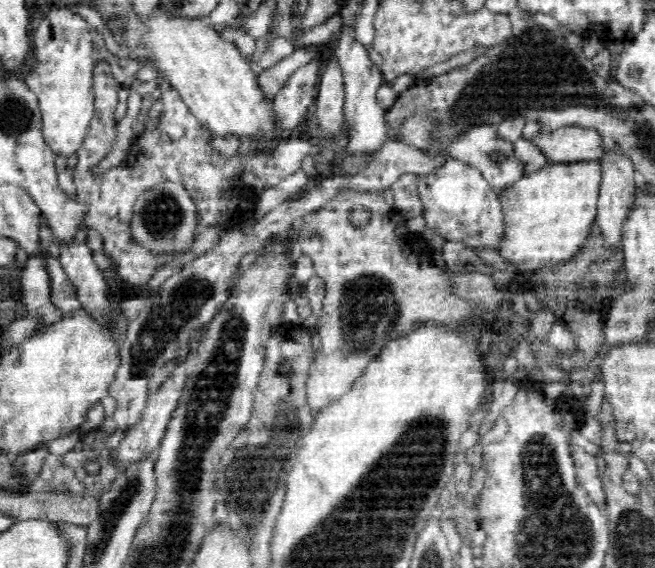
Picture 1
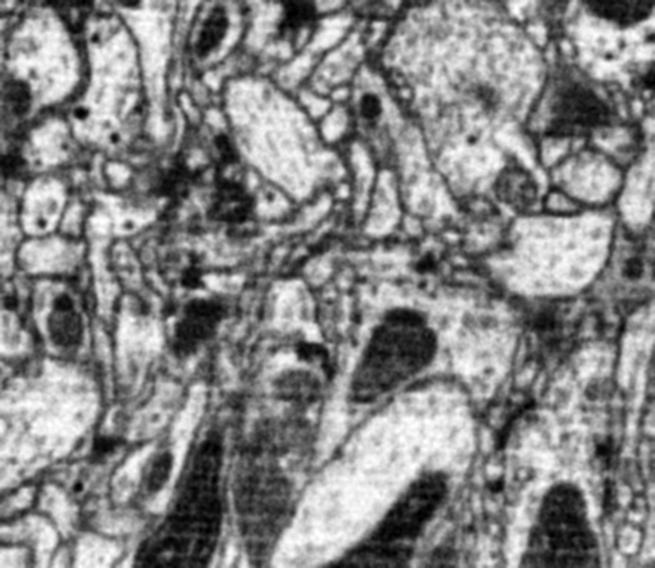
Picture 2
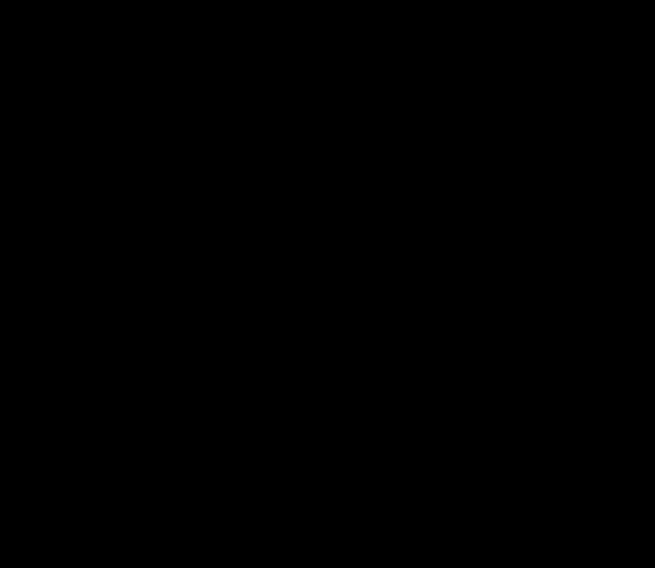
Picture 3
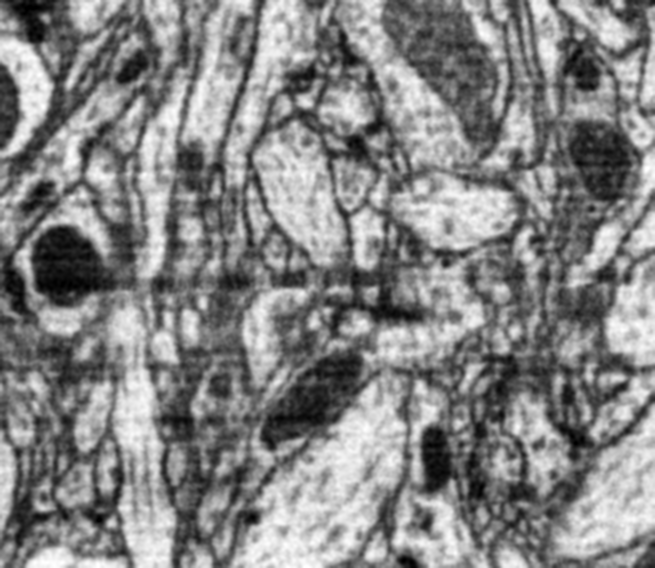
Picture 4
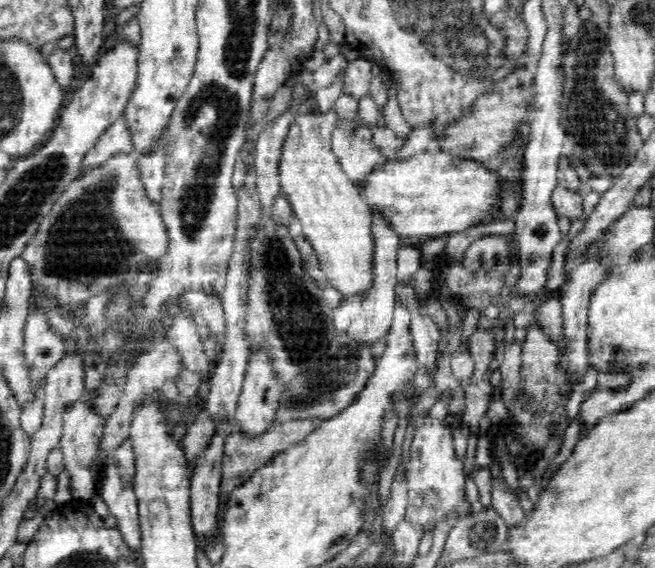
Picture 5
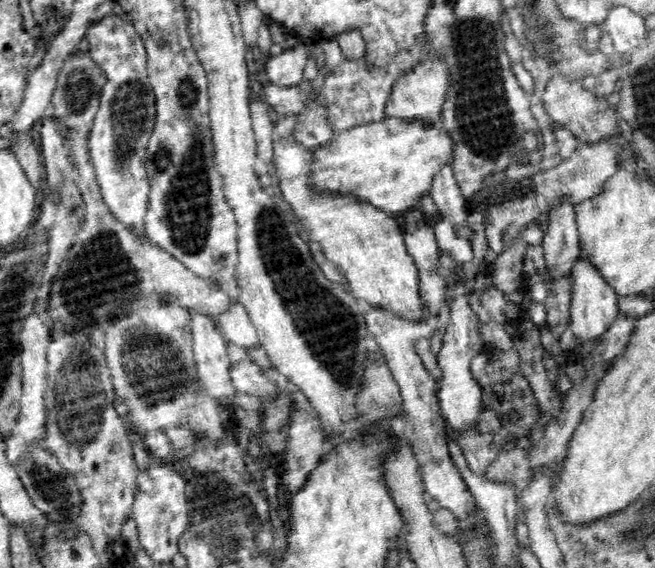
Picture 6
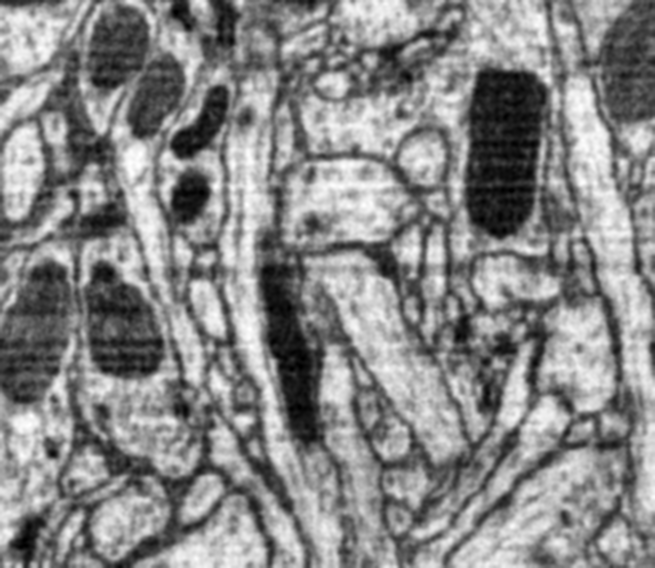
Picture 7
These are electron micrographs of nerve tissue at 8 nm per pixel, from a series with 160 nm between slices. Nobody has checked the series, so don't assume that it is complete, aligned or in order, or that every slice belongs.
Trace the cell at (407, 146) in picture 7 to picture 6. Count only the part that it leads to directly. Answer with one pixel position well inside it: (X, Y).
(417, 97)

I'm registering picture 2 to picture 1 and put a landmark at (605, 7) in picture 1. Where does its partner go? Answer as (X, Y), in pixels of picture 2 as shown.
(644, 52)

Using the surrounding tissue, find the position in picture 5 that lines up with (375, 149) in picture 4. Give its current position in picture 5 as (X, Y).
(382, 135)

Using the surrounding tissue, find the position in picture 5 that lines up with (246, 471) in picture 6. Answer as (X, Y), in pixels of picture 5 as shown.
(184, 450)

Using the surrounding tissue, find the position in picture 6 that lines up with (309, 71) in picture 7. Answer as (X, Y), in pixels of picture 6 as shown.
(266, 57)

